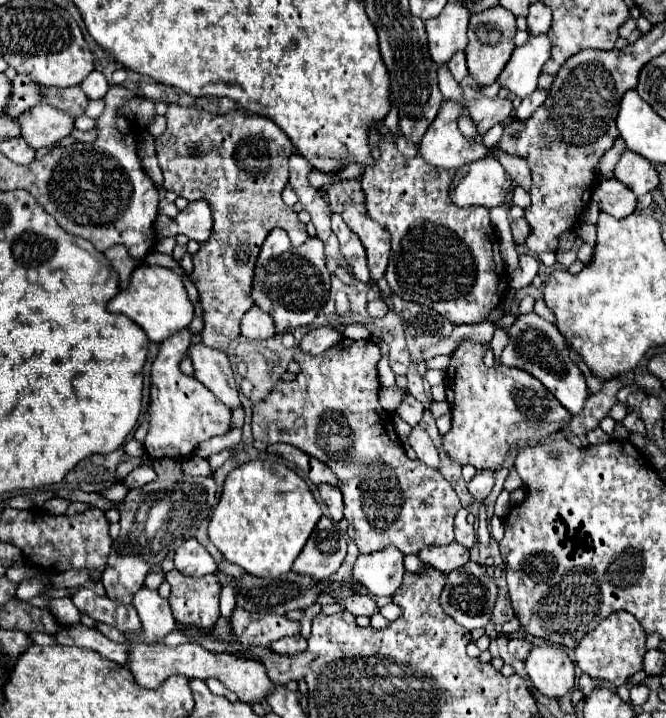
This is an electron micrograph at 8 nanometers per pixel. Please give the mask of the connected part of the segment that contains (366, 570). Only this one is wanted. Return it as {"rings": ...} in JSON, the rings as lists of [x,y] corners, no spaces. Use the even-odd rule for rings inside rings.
{"rings":[[[386,547],[372,555],[360,555],[352,569],[352,581],[366,587],[370,595],[392,595],[402,585],[402,561],[404,555],[394,547]]]}

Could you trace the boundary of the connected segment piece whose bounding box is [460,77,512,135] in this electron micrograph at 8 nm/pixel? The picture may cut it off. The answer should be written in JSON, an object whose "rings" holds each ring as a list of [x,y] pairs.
{"rings":[[[466,77],[460,87],[464,89],[464,105],[470,111],[470,117],[474,119],[478,133],[484,135],[490,127],[496,123],[504,123],[512,113],[512,101],[502,97],[484,97],[478,93],[478,83],[474,83],[472,77]]]}

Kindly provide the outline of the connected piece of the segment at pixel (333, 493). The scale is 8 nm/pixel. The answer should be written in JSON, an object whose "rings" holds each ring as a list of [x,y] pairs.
{"rings":[[[318,485],[318,493],[320,493],[320,499],[326,503],[332,519],[340,521],[344,517],[342,515],[342,493],[340,493],[340,489],[334,485]]]}

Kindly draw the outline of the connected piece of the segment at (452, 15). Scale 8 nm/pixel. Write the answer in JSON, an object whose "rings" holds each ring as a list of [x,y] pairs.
{"rings":[[[448,3],[436,19],[426,21],[428,49],[436,65],[446,65],[454,53],[466,49],[468,19],[470,13],[462,5]]]}

